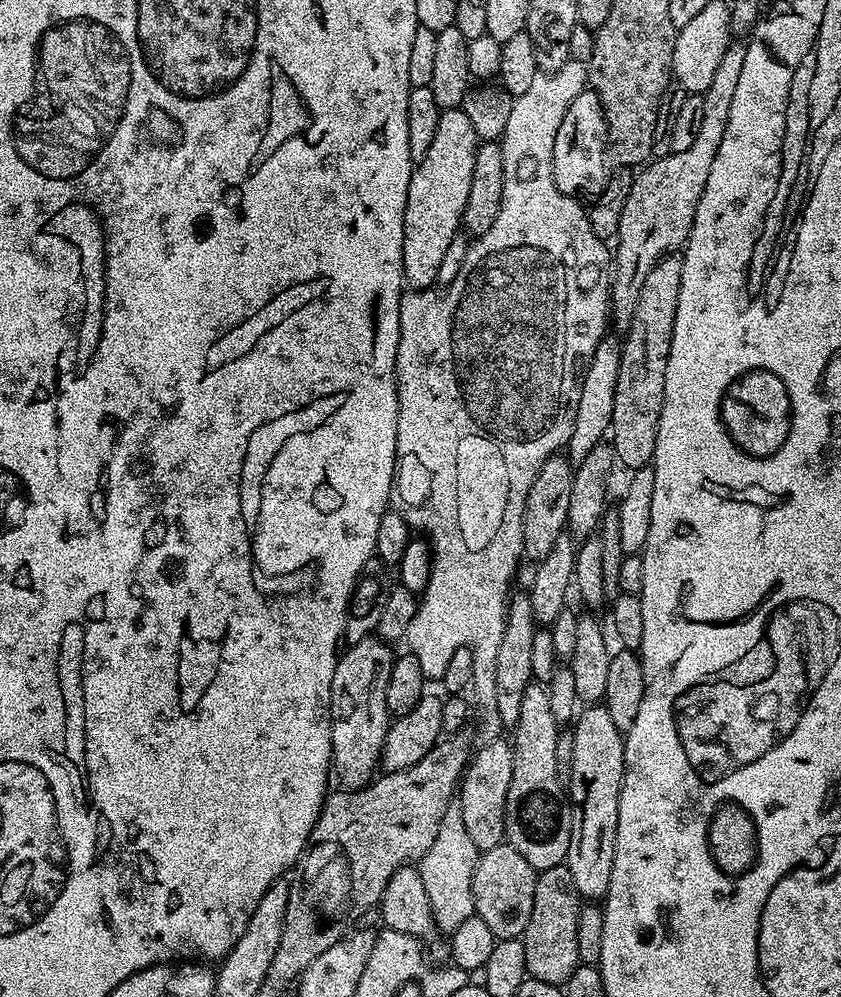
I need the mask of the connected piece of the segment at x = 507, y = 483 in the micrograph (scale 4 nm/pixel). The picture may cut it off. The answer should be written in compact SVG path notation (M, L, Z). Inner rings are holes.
M569 58L558 70L553 72L537 71L534 82L530 82L521 96L512 101L510 118L506 121L506 130L502 137L504 161L506 162L506 186L502 190L502 210L498 210L498 218L494 226L486 230L469 247L466 262L462 262L462 270L458 270L458 278L446 285L445 296L439 296L436 290L408 290L400 297L400 341L396 355L396 389L398 390L398 438L396 448L404 448L404 452L416 452L420 460L424 460L424 468L432 472L432 500L436 500L436 536L430 541L432 547L432 573L428 576L428 589L419 601L414 622L410 622L410 630L406 637L407 651L418 658L418 666L422 666L425 681L443 681L446 666L454 650L470 648L474 654L474 674L472 684L480 684L480 704L488 710L495 709L494 677L498 675L498 645L502 643L502 630L508 613L508 601L513 591L512 579L516 576L516 567L524 556L524 535L522 534L522 518L526 506L526 494L530 494L530 486L534 486L534 478L538 478L538 470L551 458L557 455L567 445L570 434L574 430L574 414L578 414L578 394L582 394L582 378L588 369L590 358L594 358L594 350L598 342L610 328L610 293L612 291L612 269L614 267L610 248L605 241L599 240L588 221L585 205L579 204L576 196L562 194L554 182L554 150L558 138L558 126L562 126L562 118L566 118L566 110L578 94L586 91L588 69L585 61Z

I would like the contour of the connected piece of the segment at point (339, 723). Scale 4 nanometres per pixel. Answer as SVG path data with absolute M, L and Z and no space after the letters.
M369 638L351 645L337 659L334 670L334 682L330 686L330 702L332 703L332 765L334 776L340 779L339 787L344 790L364 788L371 784L378 775L380 755L384 739L388 733L390 713L386 706L386 686L390 686L390 670L394 652L389 645L379 638Z

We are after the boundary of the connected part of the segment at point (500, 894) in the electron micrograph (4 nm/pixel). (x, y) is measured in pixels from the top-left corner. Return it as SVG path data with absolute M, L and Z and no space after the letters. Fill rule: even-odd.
M505 842L494 850L483 853L474 870L474 906L476 915L490 926L497 940L515 940L523 937L530 910L534 910L534 886L538 872Z

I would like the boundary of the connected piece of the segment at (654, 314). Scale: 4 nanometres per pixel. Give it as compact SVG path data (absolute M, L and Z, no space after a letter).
M669 254L653 266L650 274L646 274L646 282L642 282L642 291L638 294L634 318L622 336L610 443L616 451L617 461L625 464L628 470L649 467L654 442L658 442L658 422L662 418L662 402L666 394L666 362L670 358L674 318L678 314L683 265L679 255Z

